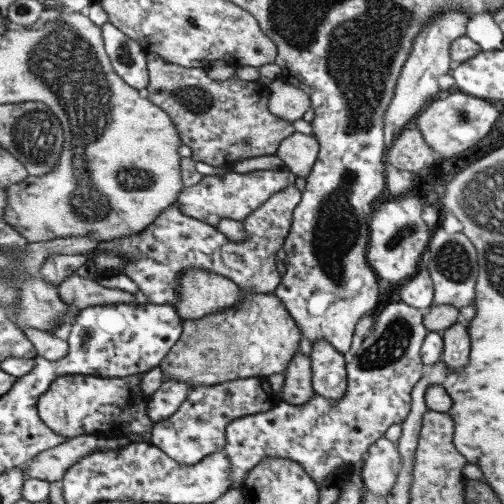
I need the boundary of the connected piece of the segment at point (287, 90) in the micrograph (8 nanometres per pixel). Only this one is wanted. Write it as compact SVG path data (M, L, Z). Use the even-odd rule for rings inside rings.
M279 78L266 83L269 89L268 111L290 123L301 119L303 113L310 107L310 98L307 93Z

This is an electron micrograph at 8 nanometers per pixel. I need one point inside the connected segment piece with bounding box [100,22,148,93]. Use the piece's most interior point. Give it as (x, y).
(127, 59)

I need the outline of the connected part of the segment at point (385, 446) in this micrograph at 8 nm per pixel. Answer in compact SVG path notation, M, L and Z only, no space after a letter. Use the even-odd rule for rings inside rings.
M379 437L368 446L357 470L363 490L385 498L401 470L396 443Z

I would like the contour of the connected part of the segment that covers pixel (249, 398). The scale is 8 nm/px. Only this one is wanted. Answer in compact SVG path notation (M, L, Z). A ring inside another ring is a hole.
M247 377L214 383L211 386L195 386L171 416L152 424L150 441L171 460L185 465L196 464L205 456L223 448L225 427L231 420L271 410L280 401L279 394L273 392L264 377Z

